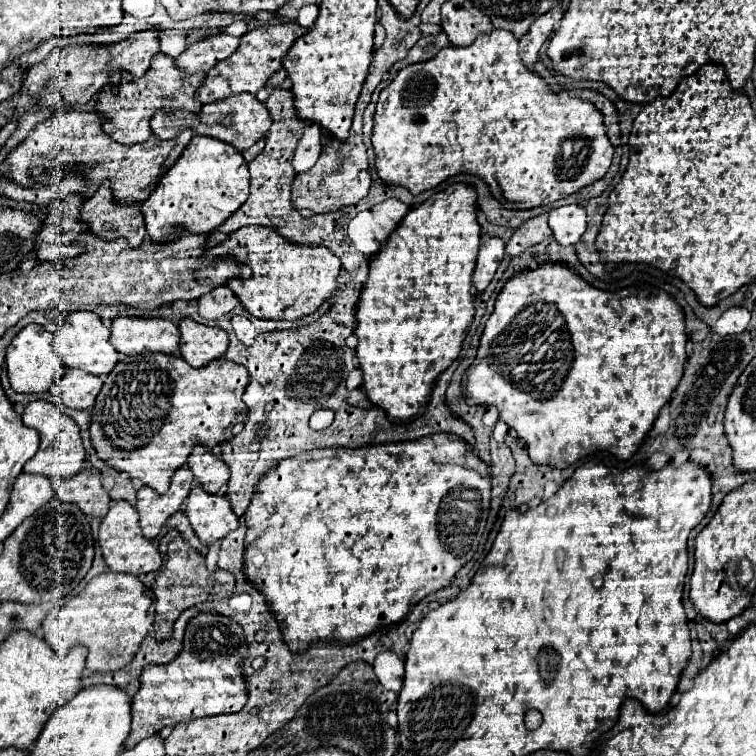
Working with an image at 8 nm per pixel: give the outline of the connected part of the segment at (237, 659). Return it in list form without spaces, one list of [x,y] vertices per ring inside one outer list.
[[[215,611],[197,613],[187,623],[179,657],[167,665],[147,665],[147,669],[143,669],[139,677],[141,687],[133,697],[133,723],[125,747],[133,747],[145,737],[179,721],[239,711],[247,703],[247,685],[241,673],[245,657],[247,641],[237,621]]]

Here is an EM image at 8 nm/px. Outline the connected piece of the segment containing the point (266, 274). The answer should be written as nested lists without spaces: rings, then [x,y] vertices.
[[[257,225],[243,227],[207,253],[211,259],[223,255],[231,255],[253,269],[249,279],[231,279],[229,287],[243,307],[257,319],[297,321],[317,311],[319,305],[339,289],[337,279],[341,275],[341,261],[337,255],[323,245],[295,245],[285,237],[279,237],[275,229]]]

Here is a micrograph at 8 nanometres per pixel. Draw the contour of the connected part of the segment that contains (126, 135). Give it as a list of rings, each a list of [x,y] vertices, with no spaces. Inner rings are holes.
[[[157,53],[149,71],[139,81],[121,81],[119,85],[109,85],[107,89],[101,89],[97,95],[97,111],[107,115],[107,121],[103,125],[103,131],[113,137],[117,143],[143,143],[147,137],[151,137],[149,121],[157,109],[183,109],[183,111],[195,111],[199,113],[201,103],[195,97],[197,87],[203,83],[205,73],[183,73],[175,65],[175,59]]]

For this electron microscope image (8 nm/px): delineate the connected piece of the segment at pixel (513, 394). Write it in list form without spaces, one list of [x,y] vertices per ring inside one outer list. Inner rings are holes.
[[[543,263],[533,271],[523,271],[515,277],[511,277],[501,293],[495,299],[495,309],[491,317],[487,319],[485,331],[483,331],[483,345],[479,345],[477,357],[473,365],[467,369],[467,381],[465,381],[465,397],[471,405],[495,405],[499,409],[499,417],[517,431],[517,437],[521,437],[527,445],[529,457],[533,463],[539,465],[553,465],[553,467],[569,467],[577,459],[591,455],[593,451],[609,451],[617,459],[629,459],[633,451],[637,451],[641,439],[647,435],[647,431],[653,427],[653,421],[659,415],[659,409],[671,399],[671,393],[675,391],[679,379],[683,377],[683,365],[687,361],[685,353],[685,317],[679,307],[679,303],[665,291],[653,293],[644,286],[623,287],[619,291],[603,291],[597,287],[591,287],[581,275],[573,273],[567,265],[561,263]],[[503,337],[509,337],[509,343],[499,343]]]

